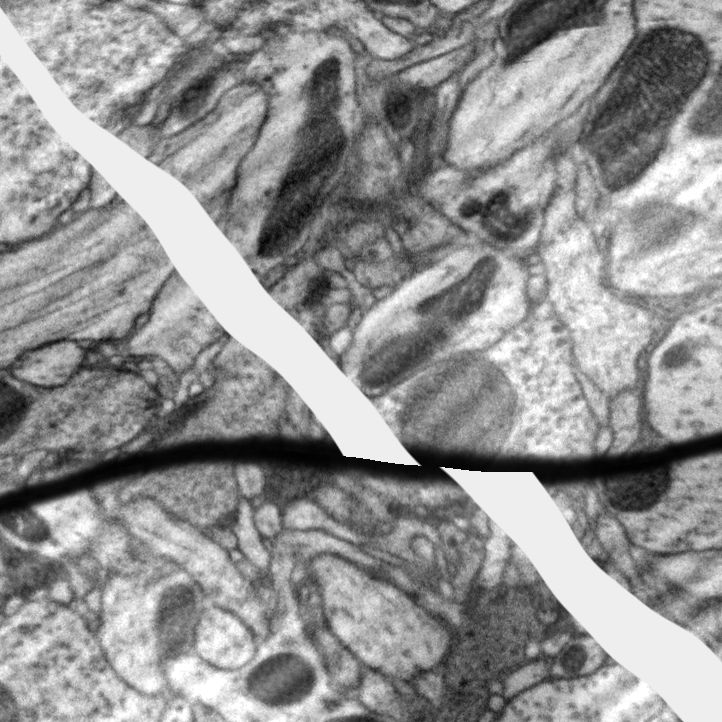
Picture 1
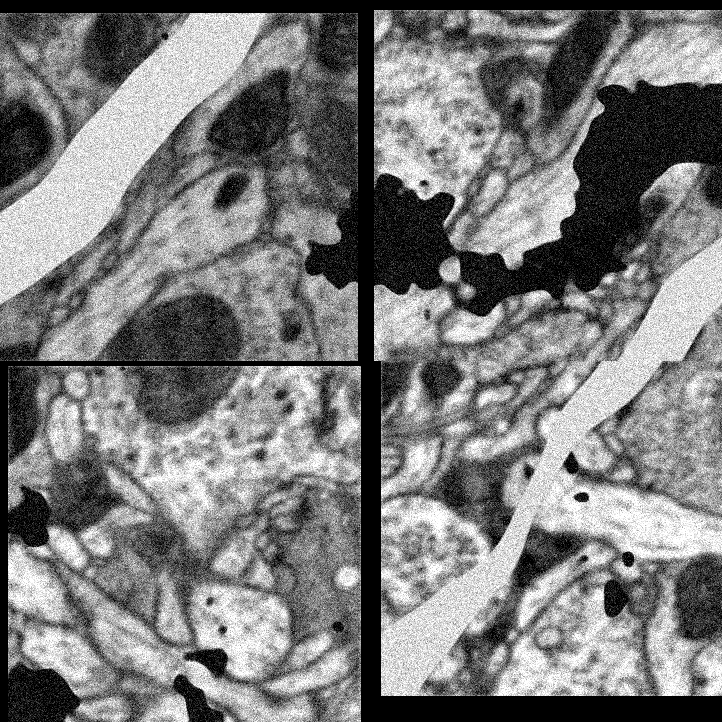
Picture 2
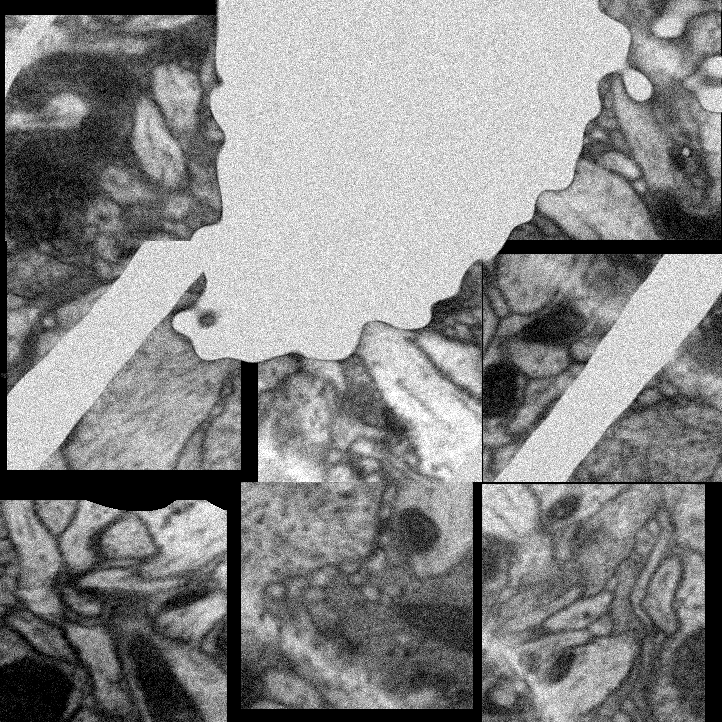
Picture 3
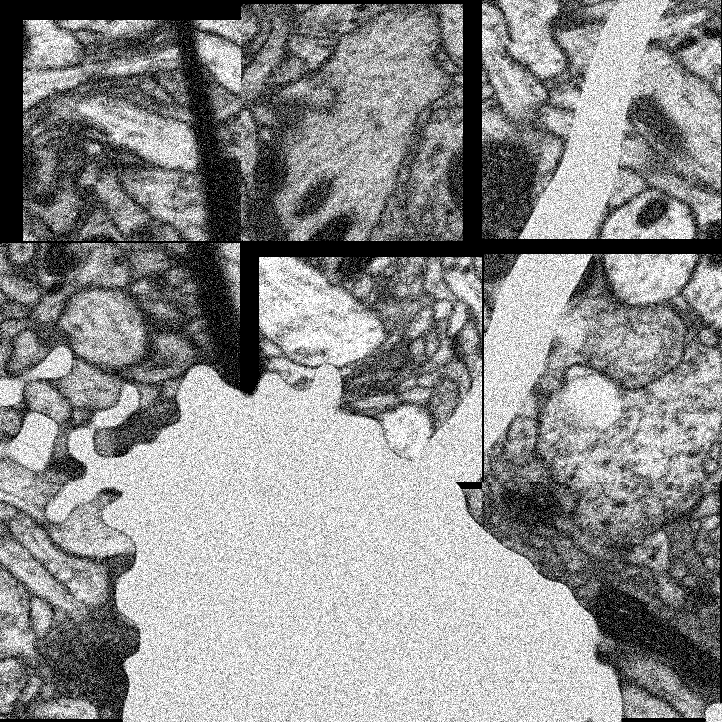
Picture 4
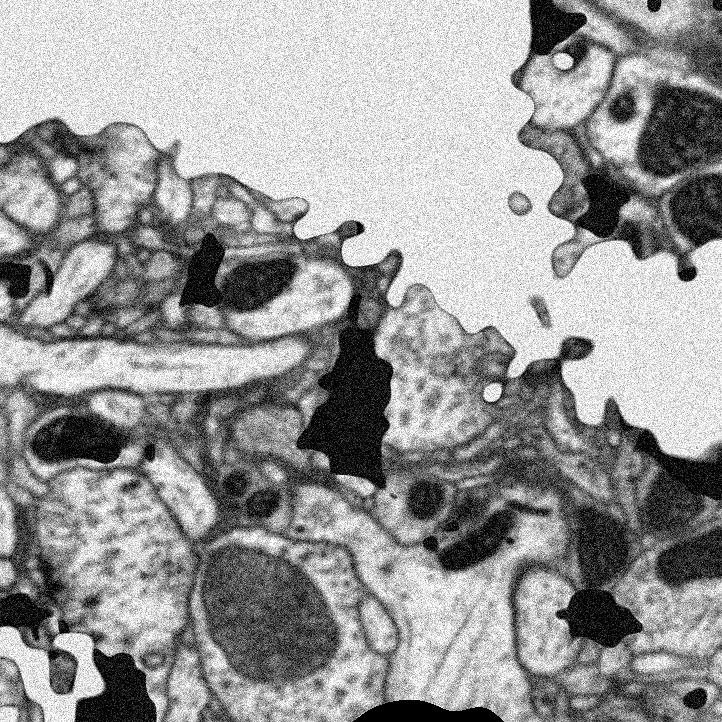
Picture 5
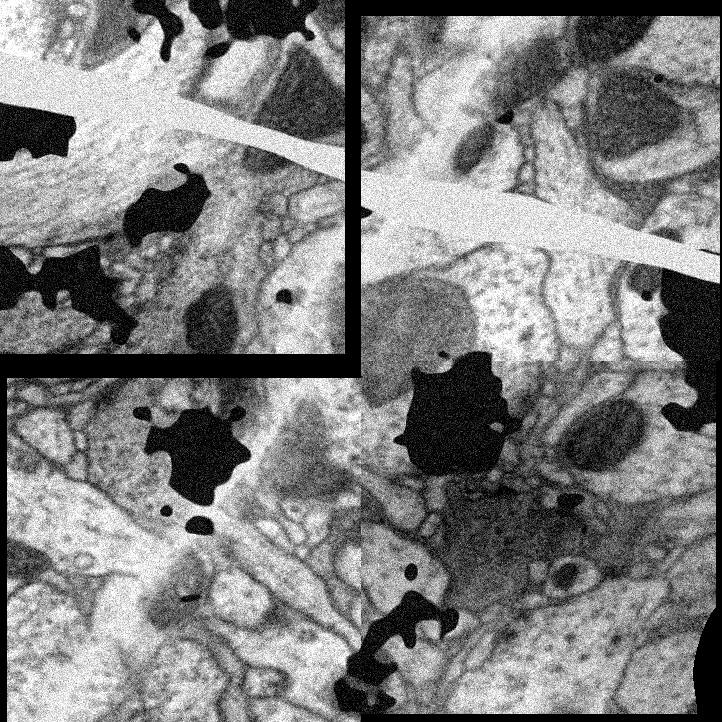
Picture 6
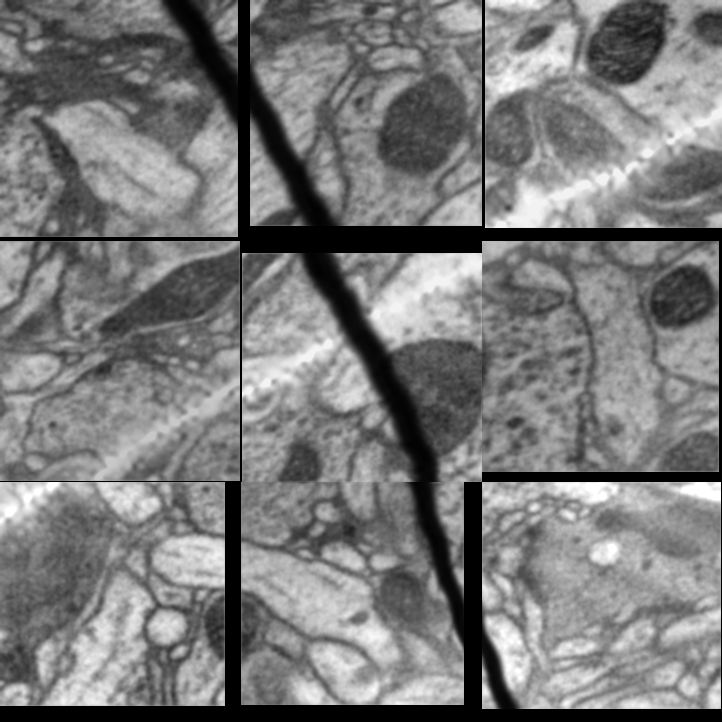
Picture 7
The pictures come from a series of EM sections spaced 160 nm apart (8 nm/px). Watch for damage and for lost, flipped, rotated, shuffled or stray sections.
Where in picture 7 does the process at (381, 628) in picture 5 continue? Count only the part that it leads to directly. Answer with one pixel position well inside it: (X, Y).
(346, 673)

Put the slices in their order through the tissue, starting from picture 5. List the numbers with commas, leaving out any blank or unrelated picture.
5, 4, 3, 7, 2, 6, 1

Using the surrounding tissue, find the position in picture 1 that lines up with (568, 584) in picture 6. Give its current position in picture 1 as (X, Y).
(575, 666)

